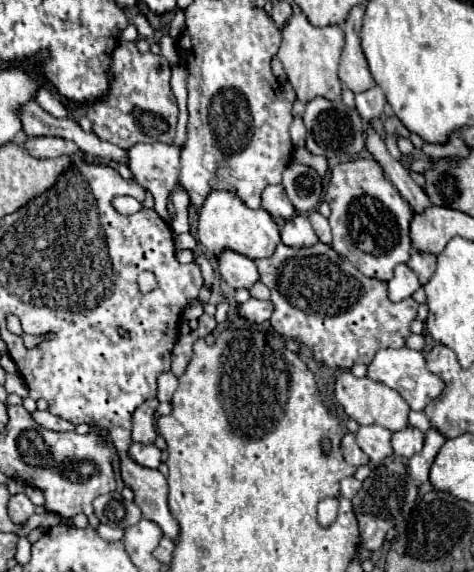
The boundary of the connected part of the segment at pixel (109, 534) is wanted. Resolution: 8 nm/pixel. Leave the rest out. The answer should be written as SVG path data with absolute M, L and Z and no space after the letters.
M100 525L100 527L98 527L98 533L100 533L100 537L106 539L106 541L118 541L118 539L122 539L122 535L124 535L124 531L122 531L120 527L110 527L110 525Z

